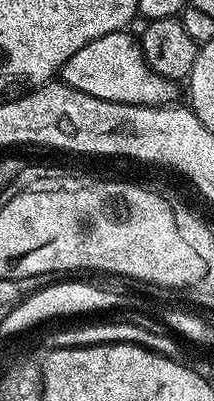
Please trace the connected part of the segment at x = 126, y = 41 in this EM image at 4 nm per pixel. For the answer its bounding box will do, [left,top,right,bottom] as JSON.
[59,31,177,108]

